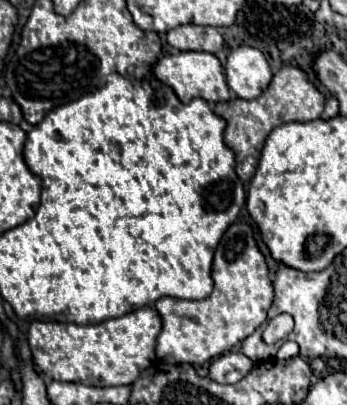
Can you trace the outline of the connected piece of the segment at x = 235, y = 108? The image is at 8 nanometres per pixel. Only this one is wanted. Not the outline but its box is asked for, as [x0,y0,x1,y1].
[214,64,324,182]

